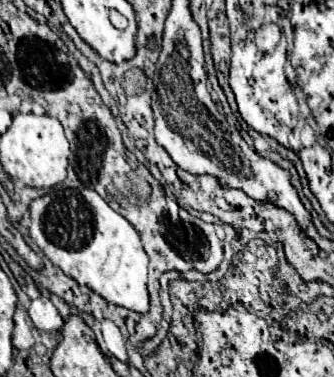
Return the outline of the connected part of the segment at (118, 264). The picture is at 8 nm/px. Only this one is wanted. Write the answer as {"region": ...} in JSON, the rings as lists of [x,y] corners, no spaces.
{"region":[[[57,189],[57,191],[51,191],[39,199],[35,199],[31,203],[31,227],[29,227],[29,233],[31,233],[31,239],[37,243],[37,247],[43,251],[43,255],[57,267],[63,269],[65,275],[73,277],[79,285],[87,285],[89,289],[93,289],[97,295],[101,295],[107,303],[113,303],[113,305],[121,305],[125,309],[133,309],[137,313],[147,313],[149,311],[149,291],[147,291],[147,253],[141,245],[141,239],[139,239],[139,233],[135,231],[135,227],[125,219],[121,217],[117,211],[113,211],[93,189]]]}

